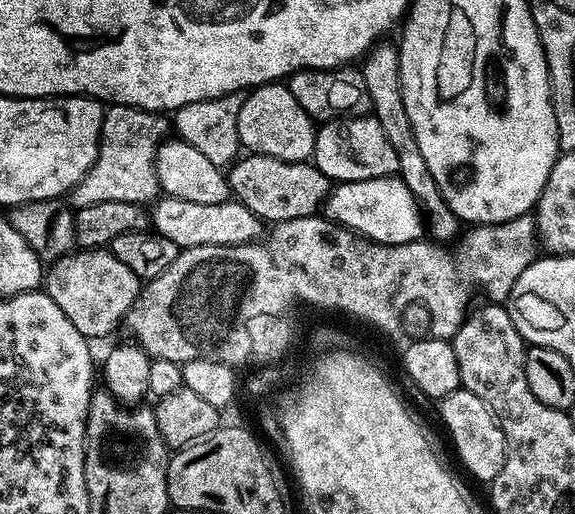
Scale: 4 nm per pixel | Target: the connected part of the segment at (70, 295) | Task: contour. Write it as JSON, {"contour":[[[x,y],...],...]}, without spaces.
{"contour":[[[81,247],[79,250],[71,250],[51,261],[46,272],[46,291],[54,302],[74,322],[74,326],[82,335],[89,338],[95,336],[108,336],[116,328],[116,323],[127,315],[133,301],[136,300],[142,287],[141,277],[126,266],[126,262],[120,262],[107,247],[98,248]]]}

